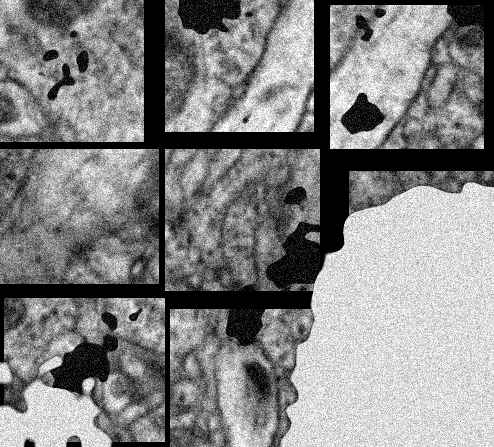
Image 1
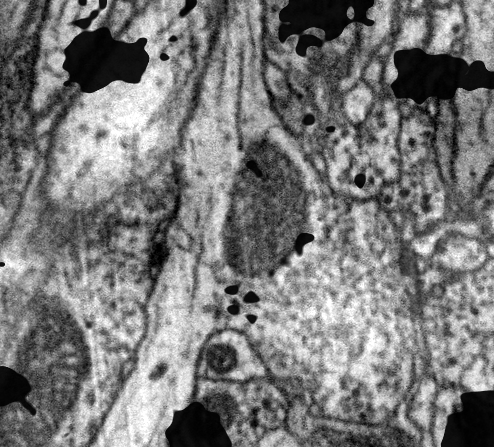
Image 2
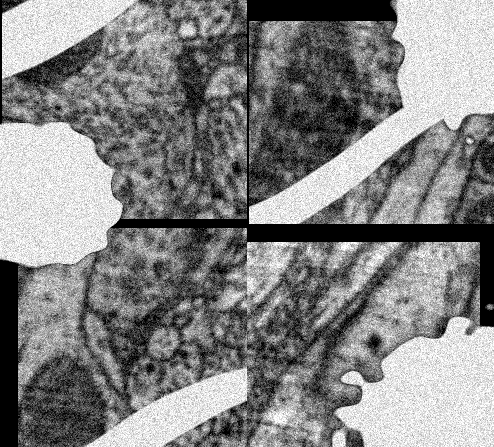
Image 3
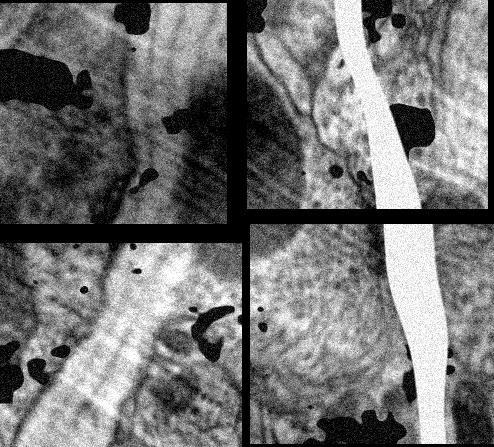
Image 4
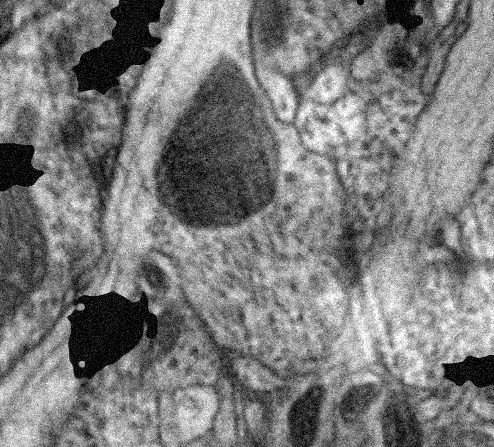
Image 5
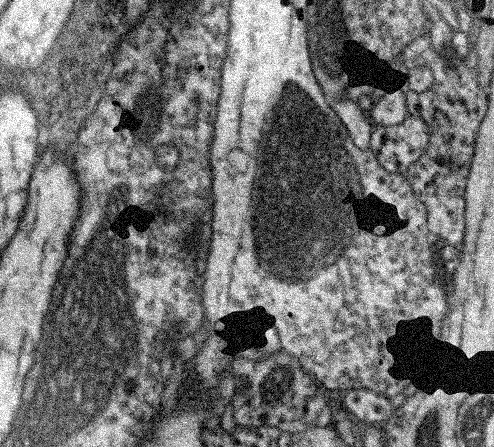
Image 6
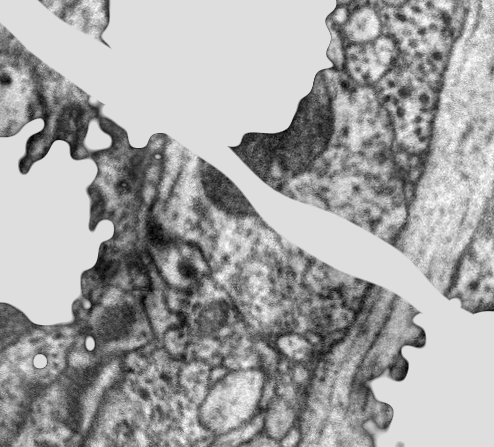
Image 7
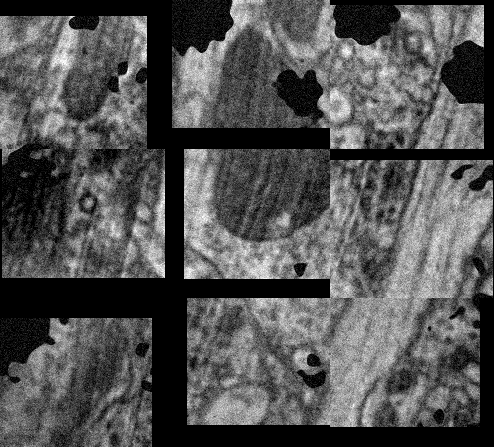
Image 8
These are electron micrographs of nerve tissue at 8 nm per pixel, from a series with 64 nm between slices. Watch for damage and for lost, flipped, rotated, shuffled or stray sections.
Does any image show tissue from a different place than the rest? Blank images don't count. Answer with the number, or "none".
none

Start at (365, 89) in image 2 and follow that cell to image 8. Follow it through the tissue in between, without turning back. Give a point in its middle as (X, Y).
(334, 107)

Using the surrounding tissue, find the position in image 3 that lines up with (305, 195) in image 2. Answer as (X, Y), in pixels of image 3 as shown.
(99, 420)

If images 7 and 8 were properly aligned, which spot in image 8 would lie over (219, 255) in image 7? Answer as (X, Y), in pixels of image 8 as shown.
(235, 270)

